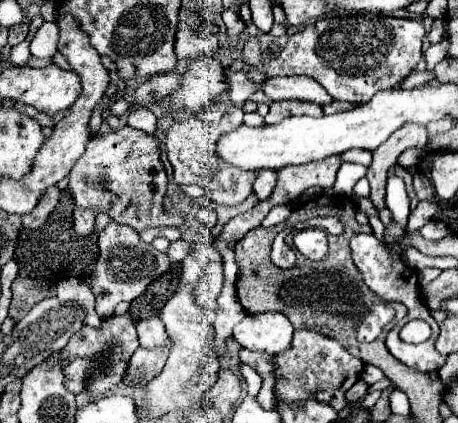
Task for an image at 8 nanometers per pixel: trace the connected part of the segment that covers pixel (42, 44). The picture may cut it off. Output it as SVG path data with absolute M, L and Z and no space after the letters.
M43 22L31 40L31 54L35 58L51 58L57 52L59 28L55 22Z

